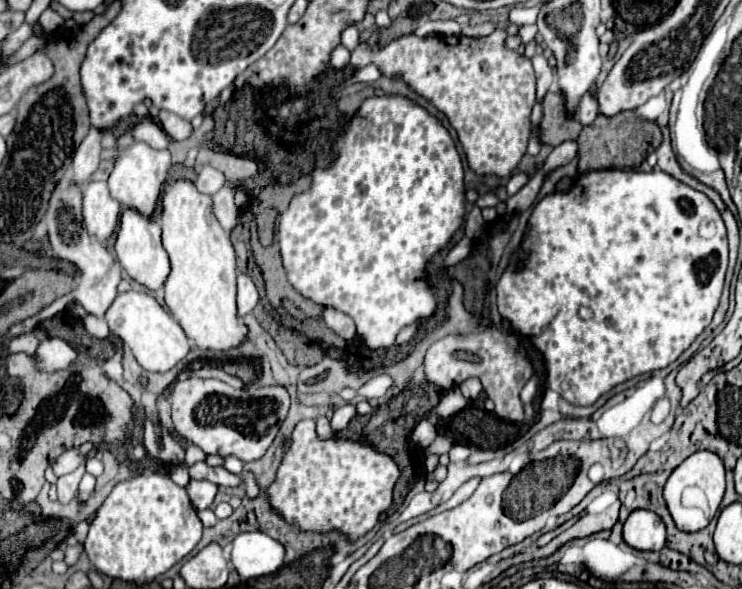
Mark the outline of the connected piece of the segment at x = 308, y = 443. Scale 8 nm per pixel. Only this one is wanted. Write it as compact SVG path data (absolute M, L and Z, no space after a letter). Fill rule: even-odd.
M302 420L292 432L290 452L286 452L282 466L278 468L276 480L268 488L268 498L272 508L282 518L286 518L288 522L296 522L302 530L312 530L312 532L340 530L350 540L358 540L368 530L372 530L380 514L392 504L392 488L398 478L400 478L400 468L390 456L376 452L372 446L352 440L336 440L336 438L318 440L316 422Z

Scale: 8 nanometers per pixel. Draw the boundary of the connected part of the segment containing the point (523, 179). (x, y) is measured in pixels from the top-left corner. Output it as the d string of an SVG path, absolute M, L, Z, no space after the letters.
M516 172L511 176L506 185L508 195L512 196L516 194L528 182L528 180L528 175L526 173Z

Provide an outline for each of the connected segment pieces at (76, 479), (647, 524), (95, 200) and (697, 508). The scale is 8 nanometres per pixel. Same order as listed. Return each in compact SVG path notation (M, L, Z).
M80 466L78 470L58 478L58 482L56 482L56 486L58 486L58 502L62 502L62 504L72 502L72 498L78 492L78 484L80 484L82 474L84 474L84 466Z
M632 510L624 522L624 540L636 550L662 550L666 546L666 526L652 510Z
M90 182L82 192L84 226L98 240L108 240L118 226L120 204L110 196L106 182Z
M702 450L688 456L668 478L664 486L664 498L668 504L668 510L676 522L676 526L682 532L698 532L710 524L710 520L716 516L722 496L726 488L726 470L724 462L718 454Z

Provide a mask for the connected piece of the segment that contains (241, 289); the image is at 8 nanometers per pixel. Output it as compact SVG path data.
M238 274L238 316L244 318L248 312L254 310L254 306L258 304L258 290L252 282L250 276L246 274Z

